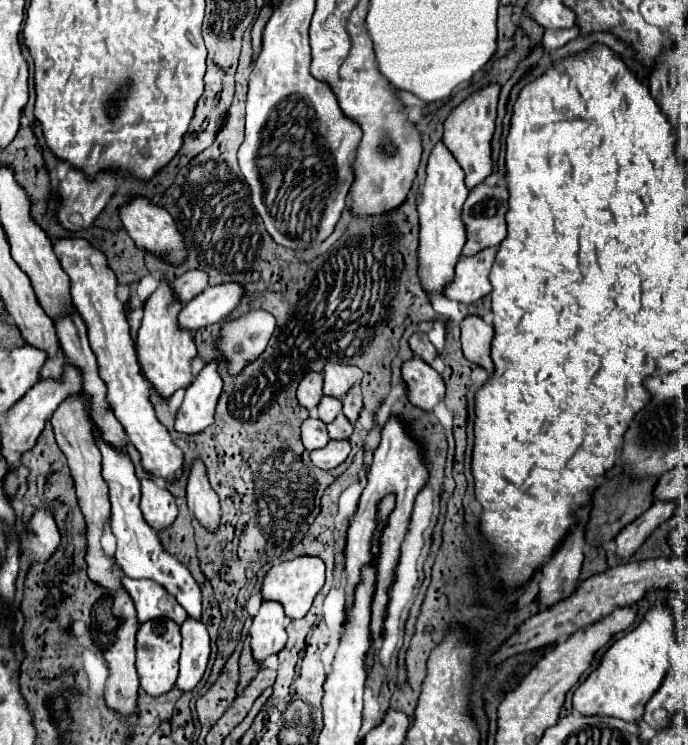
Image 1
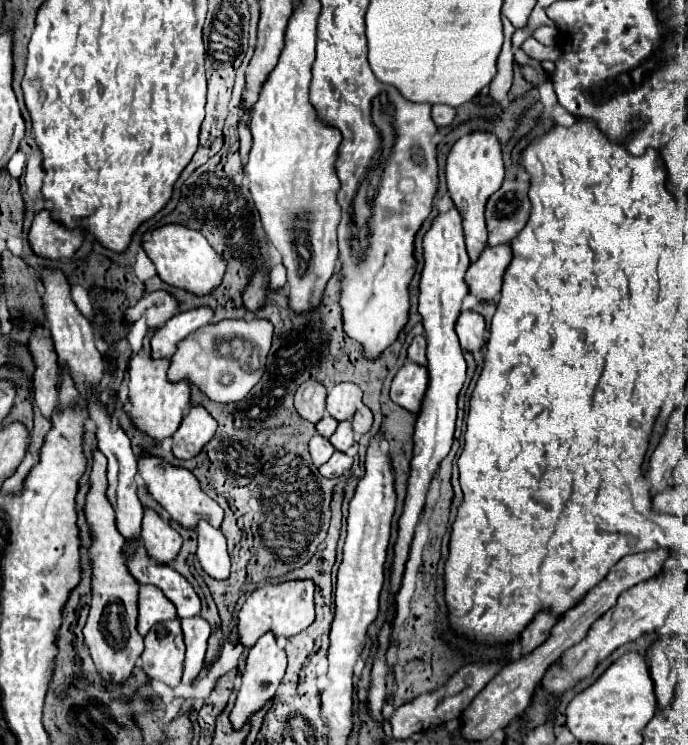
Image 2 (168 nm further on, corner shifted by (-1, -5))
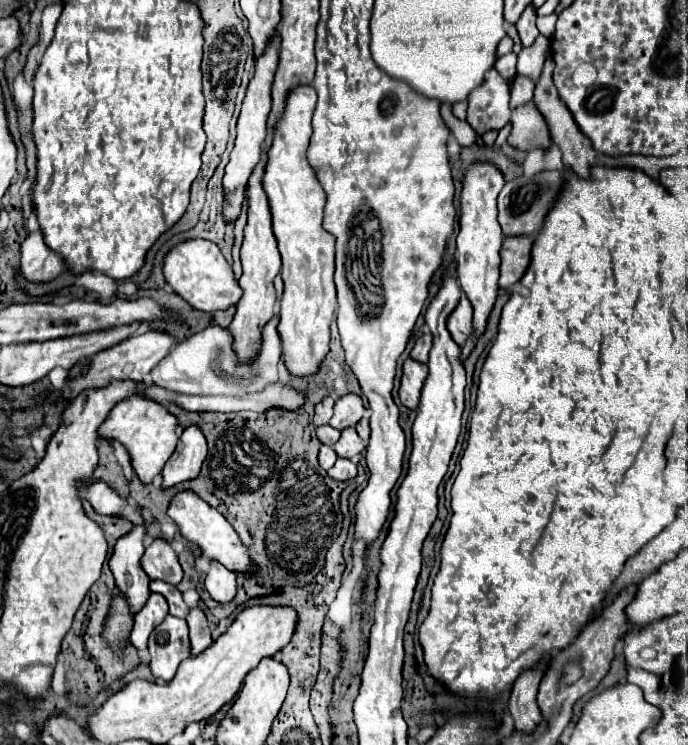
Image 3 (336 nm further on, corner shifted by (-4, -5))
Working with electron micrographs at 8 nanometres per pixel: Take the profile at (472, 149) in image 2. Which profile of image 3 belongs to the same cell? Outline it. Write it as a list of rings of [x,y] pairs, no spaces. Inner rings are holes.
[[[473,164],[467,170],[465,182],[463,182],[461,220],[459,220],[459,236],[457,236],[457,274],[463,286],[463,292],[473,306],[473,332],[467,338],[467,342],[461,346],[459,360],[463,362],[473,352],[479,336],[485,332],[489,314],[495,306],[497,292],[499,292],[499,264],[501,264],[499,250],[503,242],[503,232],[497,222],[497,196],[503,184],[505,184],[503,174],[491,164]]]

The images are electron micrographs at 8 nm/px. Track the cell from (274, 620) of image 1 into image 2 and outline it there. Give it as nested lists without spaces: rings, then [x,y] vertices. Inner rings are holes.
[[[266,632],[264,636],[260,636],[256,646],[250,648],[250,654],[246,658],[246,670],[242,674],[242,688],[238,692],[234,708],[230,712],[230,722],[234,728],[242,728],[242,724],[274,696],[274,692],[284,676],[284,670],[286,670],[286,652],[278,646],[276,636],[272,636],[272,632]]]

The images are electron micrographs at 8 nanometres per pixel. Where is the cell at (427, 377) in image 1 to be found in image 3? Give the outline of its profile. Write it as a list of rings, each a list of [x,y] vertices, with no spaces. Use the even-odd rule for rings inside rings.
[[[407,358],[403,364],[403,376],[401,376],[401,388],[399,388],[399,398],[401,404],[415,410],[419,406],[421,398],[421,388],[425,384],[425,378],[429,374],[427,364],[421,364],[413,358]]]

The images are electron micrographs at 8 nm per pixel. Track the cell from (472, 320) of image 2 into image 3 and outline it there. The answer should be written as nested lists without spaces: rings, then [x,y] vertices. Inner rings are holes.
[[[461,296],[459,304],[455,306],[455,312],[451,312],[451,318],[447,318],[447,330],[451,332],[453,340],[463,346],[467,336],[471,334],[471,318],[473,318],[473,308],[465,296]]]

